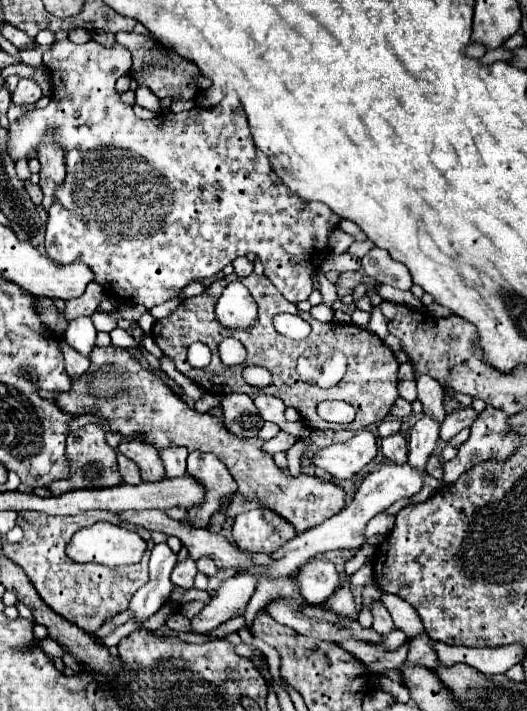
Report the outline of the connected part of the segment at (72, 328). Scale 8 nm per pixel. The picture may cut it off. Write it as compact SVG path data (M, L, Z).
M78 317L78 319L70 321L62 339L72 349L76 349L80 355L90 357L90 353L94 349L94 341L96 341L96 329L94 329L90 317Z

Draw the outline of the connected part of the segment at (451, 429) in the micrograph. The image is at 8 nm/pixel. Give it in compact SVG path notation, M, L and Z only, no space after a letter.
M464 405L454 409L452 413L446 413L446 417L440 425L440 443L448 443L458 431L462 431L464 427L470 427L472 421L476 419L476 415L478 413L472 407L464 407Z

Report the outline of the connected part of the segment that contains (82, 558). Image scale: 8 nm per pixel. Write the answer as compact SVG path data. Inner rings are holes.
M96 523L96 525L76 531L70 545L66 547L68 557L76 563L98 563L98 565L108 565L108 567L138 563L144 551L146 551L146 541L136 531L118 527L112 523Z

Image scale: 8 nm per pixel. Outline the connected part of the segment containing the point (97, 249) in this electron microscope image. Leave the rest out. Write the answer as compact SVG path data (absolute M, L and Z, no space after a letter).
M70 39L56 41L54 43L54 49L50 49L50 51L44 53L44 65L48 67L48 71L50 71L53 80L53 93L50 103L48 103L48 107L34 109L34 111L26 113L24 117L16 119L14 123L10 123L6 149L8 149L8 155L12 155L14 163L20 161L22 158L29 159L30 154L37 149L41 141L44 141L45 136L48 135L66 153L68 173L66 173L64 183L56 191L56 201L54 201L56 205L62 205L64 209L54 209L54 205L52 205L50 211L48 211L48 225L46 225L46 253L48 253L48 257L54 263L70 265L74 261L80 261L80 263L84 263L84 265L88 265L92 269L94 281L100 287L104 287L104 291L108 295L114 295L122 303L140 303L146 309L152 309L154 305L160 305L160 303L164 303L164 301L168 301L172 297L178 297L188 283L198 281L198 279L208 279L208 277L220 273L236 257L242 257L242 255L246 255L246 253L252 251L262 261L264 275L274 283L274 287L288 301L298 303L298 301L308 299L308 295L312 291L312 279L310 279L310 275L318 269L318 265L322 263L322 259L326 259L326 255L328 255L328 245L326 245L328 233L340 223L340 217L332 209L328 209L326 205L322 205L322 203L302 201L300 197L296 197L280 181L280 177L276 177L276 173L272 171L272 167L268 163L268 157L254 147L254 141L252 141L252 135L250 135L250 129L248 129L248 121L246 121L246 113L244 113L244 109L242 109L236 93L228 93L216 107L210 107L210 109L192 107L190 111L184 111L184 113L176 113L176 115L174 113L166 113L166 115L158 115L154 119L144 121L144 119L138 119L134 115L134 111L132 111L130 105L122 103L120 95L114 89L116 79L120 75L128 73L130 65L132 65L130 53L122 45L114 43L114 47L104 47L104 45L96 43L96 41L88 41L84 45L76 45Z

